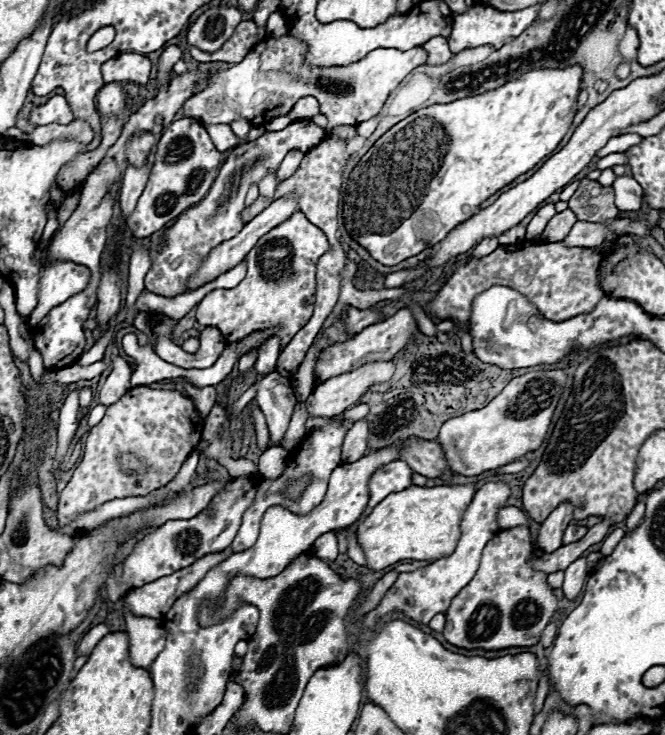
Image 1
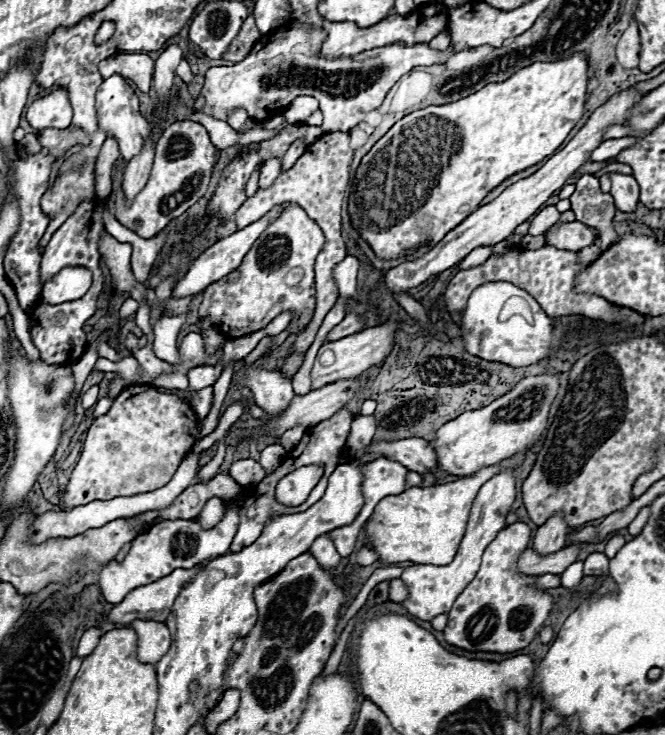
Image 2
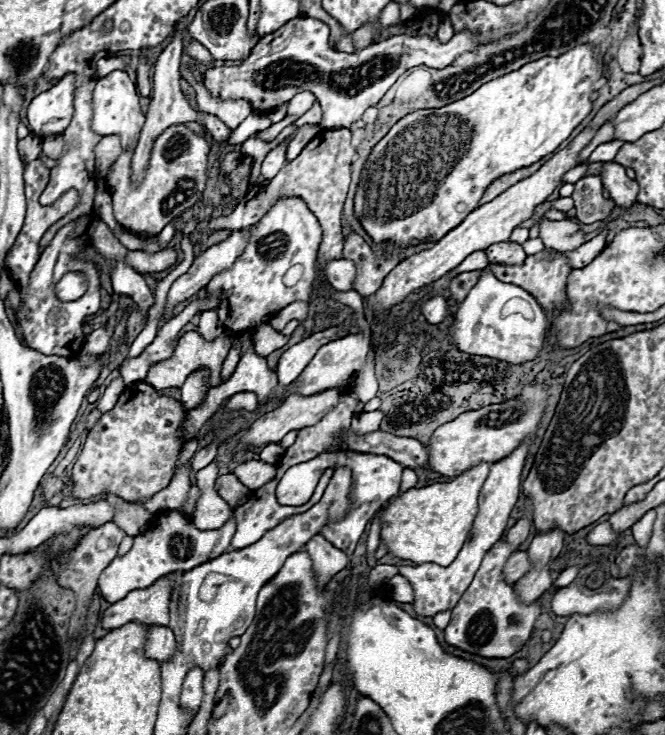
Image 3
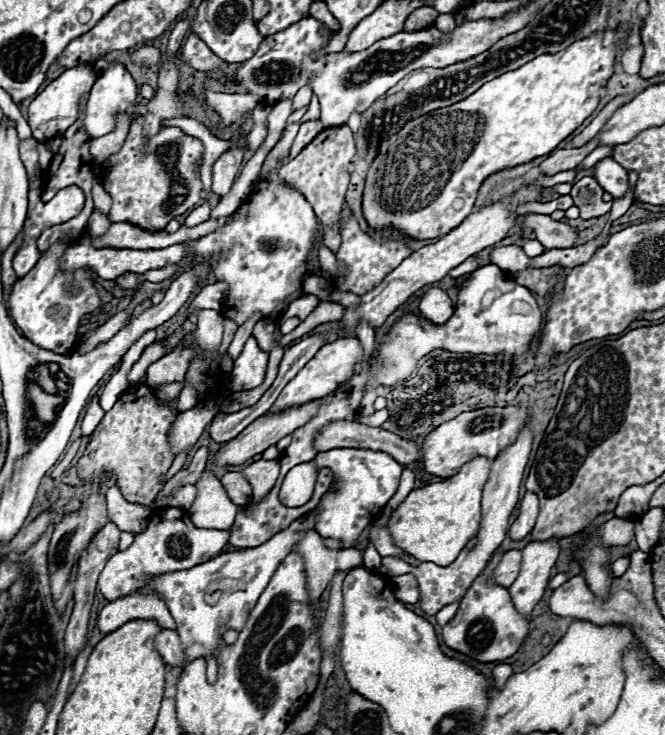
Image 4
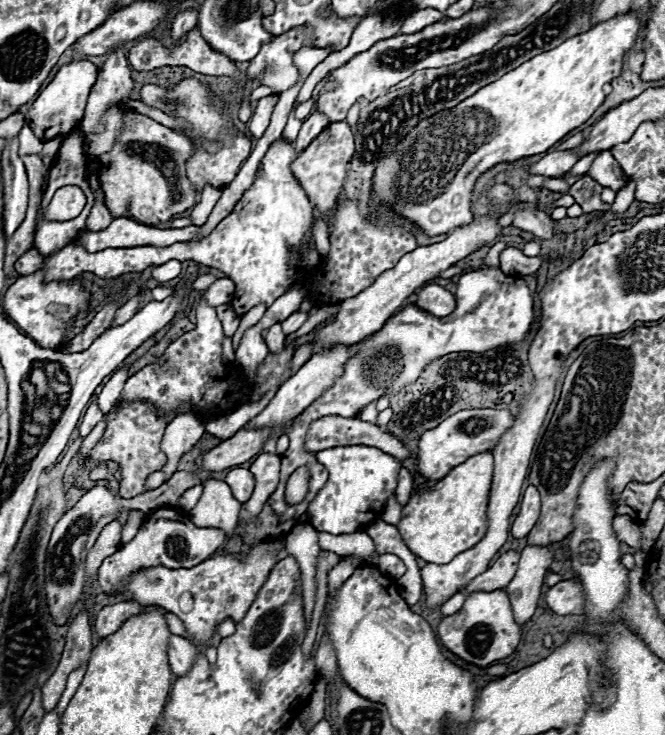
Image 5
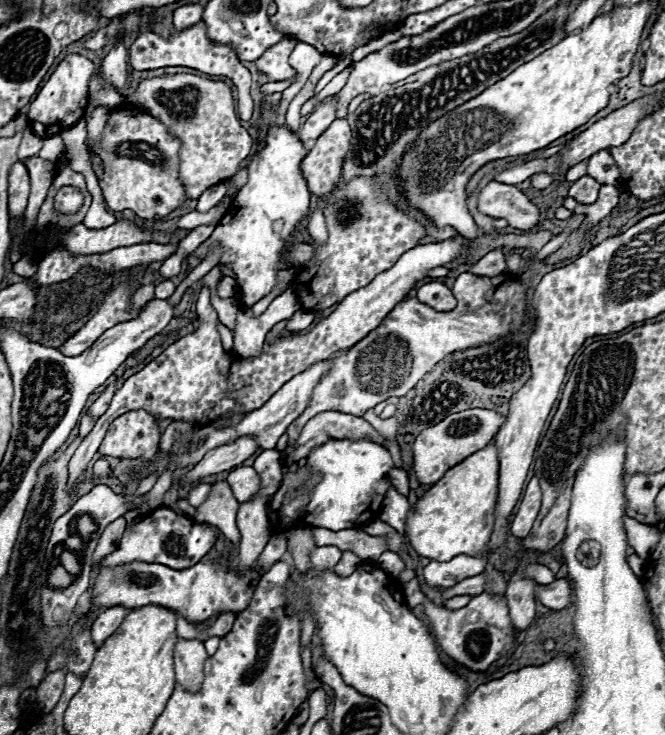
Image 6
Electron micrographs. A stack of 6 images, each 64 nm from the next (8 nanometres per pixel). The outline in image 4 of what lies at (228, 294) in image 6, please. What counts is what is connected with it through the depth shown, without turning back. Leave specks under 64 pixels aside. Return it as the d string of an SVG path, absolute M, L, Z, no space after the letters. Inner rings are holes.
M222 282L204 286L200 290L200 294L188 306L186 314L192 314L194 310L204 310L204 308L208 308L208 310L220 310L222 308L222 300L226 298L226 292L228 292L228 286L222 284Z

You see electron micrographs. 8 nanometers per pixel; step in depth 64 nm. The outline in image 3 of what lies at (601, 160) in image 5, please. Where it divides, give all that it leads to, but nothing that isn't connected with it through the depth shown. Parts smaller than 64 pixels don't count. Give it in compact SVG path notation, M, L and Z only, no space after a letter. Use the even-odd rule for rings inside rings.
M606 162L604 168L602 168L600 178L602 178L602 184L608 188L610 198L616 202L616 206L626 210L632 204L636 204L638 184L626 176L626 172L620 164Z

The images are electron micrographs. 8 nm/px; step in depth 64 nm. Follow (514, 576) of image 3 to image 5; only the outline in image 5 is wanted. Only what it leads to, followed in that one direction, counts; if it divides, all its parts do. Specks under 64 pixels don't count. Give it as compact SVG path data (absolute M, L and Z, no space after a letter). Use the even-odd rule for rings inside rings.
M508 550L504 552L494 566L490 566L484 574L476 576L468 586L464 586L464 590L470 594L470 592L476 592L476 590L496 590L496 588L506 588L510 584L510 580L514 578L516 574L516 568L518 568L518 560L520 560L520 554L514 552L514 550Z

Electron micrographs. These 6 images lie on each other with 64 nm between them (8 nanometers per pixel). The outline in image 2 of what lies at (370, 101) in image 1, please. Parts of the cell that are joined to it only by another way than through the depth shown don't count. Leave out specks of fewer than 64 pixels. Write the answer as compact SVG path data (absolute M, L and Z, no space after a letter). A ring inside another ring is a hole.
M298 22L264 34L242 62L210 68L206 72L206 82L200 92L204 106L192 110L204 112L216 120L228 120L236 108L244 108L252 120L266 122L288 110L294 98L314 96L320 100L320 110L324 114L324 132L348 132L358 126L368 112L380 108L388 90L412 68L444 64L454 54L452 46L446 52L438 52L428 48L426 42L418 42L414 46L380 46L354 58L324 60L318 56L324 36L324 30L304 28Z

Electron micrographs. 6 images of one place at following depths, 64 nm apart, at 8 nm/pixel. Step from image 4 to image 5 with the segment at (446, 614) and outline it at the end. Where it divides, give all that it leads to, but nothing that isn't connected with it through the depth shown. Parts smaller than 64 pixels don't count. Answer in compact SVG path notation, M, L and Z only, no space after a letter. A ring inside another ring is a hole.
M458 592L456 596L452 596L448 602L444 602L444 604L440 606L440 616L452 616L452 614L456 614L456 612L462 608L464 600L466 600L466 594Z

